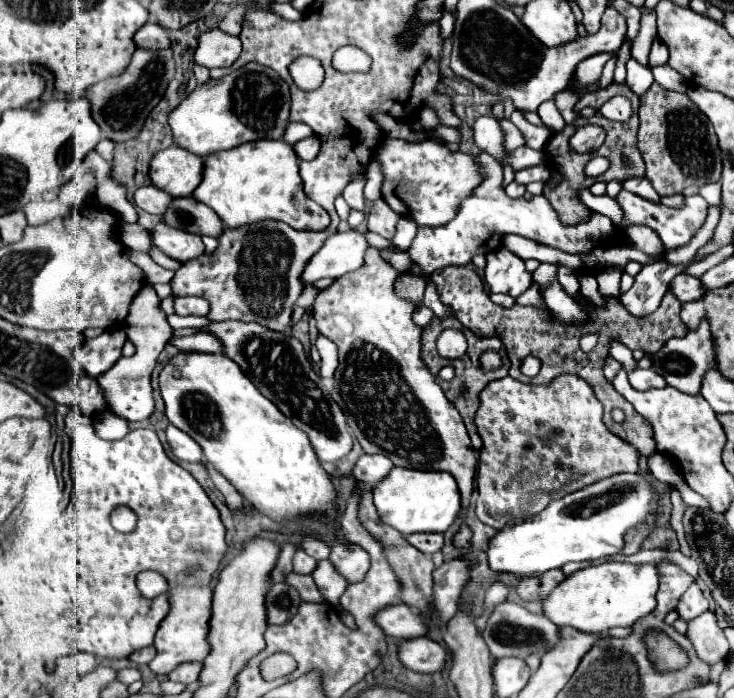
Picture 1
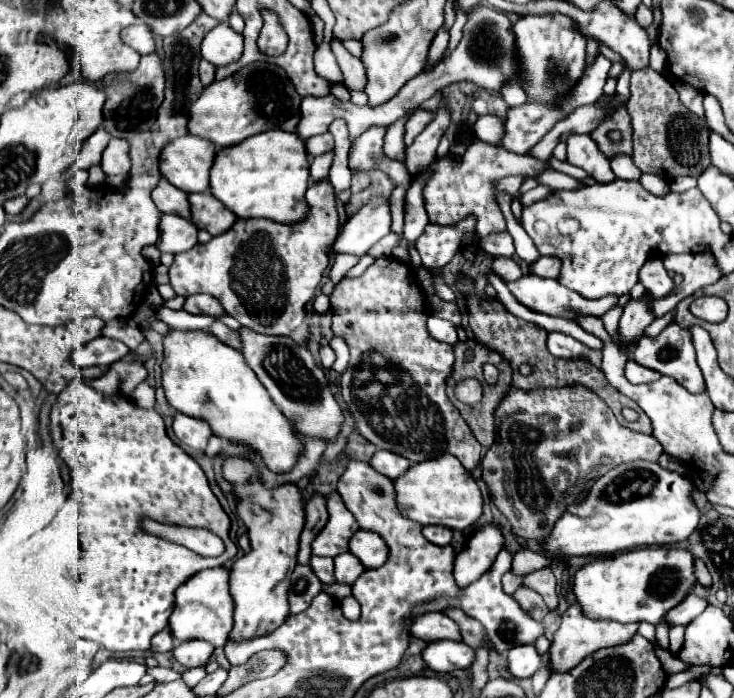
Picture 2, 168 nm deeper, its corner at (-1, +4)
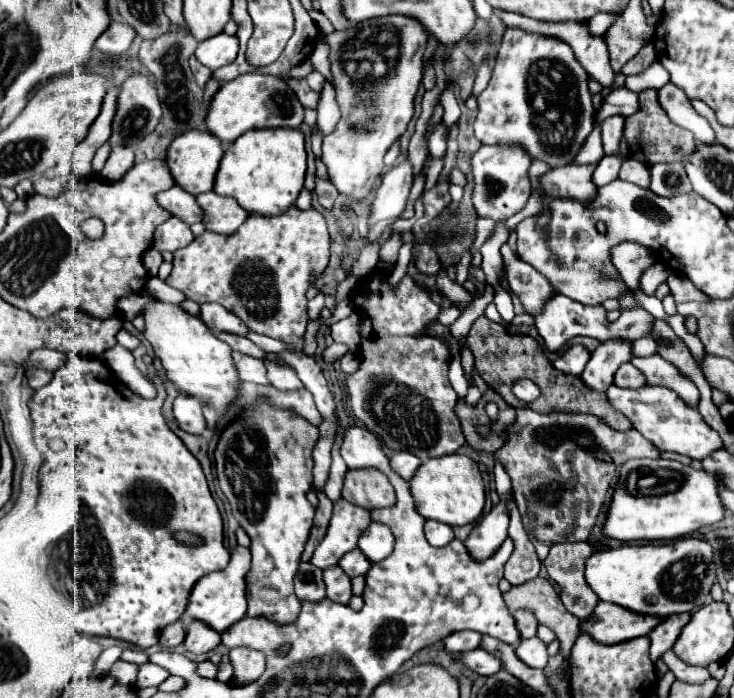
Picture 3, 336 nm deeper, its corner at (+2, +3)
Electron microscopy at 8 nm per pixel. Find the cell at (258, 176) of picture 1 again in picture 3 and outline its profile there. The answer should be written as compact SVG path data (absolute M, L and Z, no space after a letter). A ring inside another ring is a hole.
M261 129L245 133L245 137L233 141L225 151L215 175L213 191L223 197L233 197L247 213L273 217L285 213L285 209L295 203L303 189L306 169L307 152L299 129Z

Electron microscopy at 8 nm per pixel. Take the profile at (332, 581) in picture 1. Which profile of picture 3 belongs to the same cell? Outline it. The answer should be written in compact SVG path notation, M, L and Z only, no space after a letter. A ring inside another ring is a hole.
M353 549L349 553L345 553L339 561L339 567L349 575L349 577L359 577L359 575L365 575L371 567L371 563L367 561L367 557L359 551L359 549Z

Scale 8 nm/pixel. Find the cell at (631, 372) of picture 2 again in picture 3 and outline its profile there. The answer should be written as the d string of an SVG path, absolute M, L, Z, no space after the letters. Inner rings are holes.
M625 363L615 373L615 385L617 387L633 387L633 389L643 387L645 385L645 375L637 367L633 367L631 363Z

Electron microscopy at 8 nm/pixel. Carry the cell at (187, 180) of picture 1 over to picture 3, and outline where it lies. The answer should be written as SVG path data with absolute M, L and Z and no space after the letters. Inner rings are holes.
M193 129L193 131L187 131L187 133L179 135L177 139L173 139L173 143L167 149L165 163L171 171L173 181L181 189L189 191L191 195L199 195L199 193L205 193L205 191L213 189L213 179L215 179L215 173L219 169L221 157L223 157L221 141L217 137L213 137L211 133L207 133L207 131Z

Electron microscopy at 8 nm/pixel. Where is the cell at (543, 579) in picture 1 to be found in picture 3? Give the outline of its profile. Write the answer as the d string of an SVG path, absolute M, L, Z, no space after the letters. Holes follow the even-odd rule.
M535 577L523 585L511 587L507 593L503 593L503 599L509 607L509 611L517 611L521 607L535 611L541 625L547 625L555 631L563 657L569 657L569 651L579 637L579 619L573 617L565 605L561 605L559 595L553 589L553 583L543 577Z

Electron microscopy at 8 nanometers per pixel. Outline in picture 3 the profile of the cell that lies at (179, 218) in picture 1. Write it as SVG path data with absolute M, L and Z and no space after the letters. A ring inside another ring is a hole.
M213 191L197 195L197 203L201 203L203 209L203 225L207 231L215 233L233 233L247 217L249 213L239 207L239 203L231 197L221 197Z

